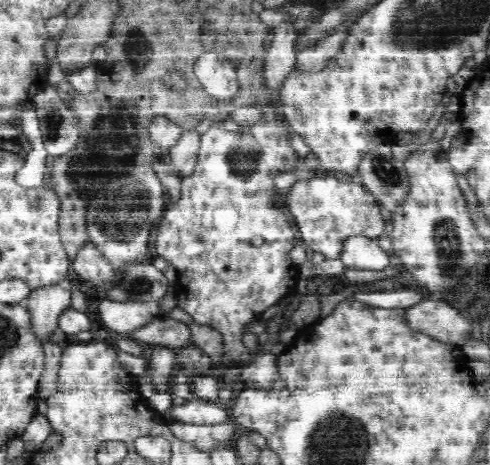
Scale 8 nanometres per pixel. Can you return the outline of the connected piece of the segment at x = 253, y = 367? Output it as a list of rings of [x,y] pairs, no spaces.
[[[268,349],[257,353],[250,364],[246,364],[242,371],[242,381],[246,389],[269,389],[275,383],[277,372],[277,357]]]

